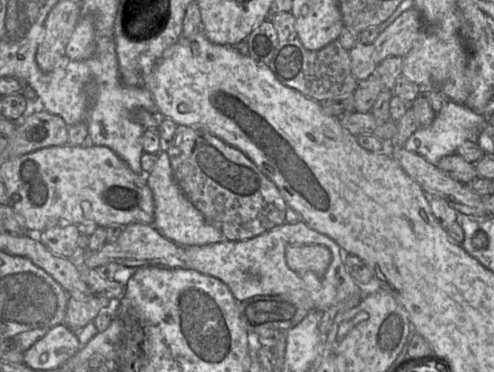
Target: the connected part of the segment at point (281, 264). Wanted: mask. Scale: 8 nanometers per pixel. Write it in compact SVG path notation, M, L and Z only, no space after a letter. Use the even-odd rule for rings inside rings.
M305 222L284 223L253 238L208 245L184 246L185 268L216 277L230 289L239 302L255 296L278 295L287 292L305 292L313 310L324 312L338 302L353 296L364 296L362 286L349 274L342 259L342 249L329 236L320 233ZM288 245L323 245L331 253L331 261L325 273L319 277L313 272L298 273L291 270L285 259Z

